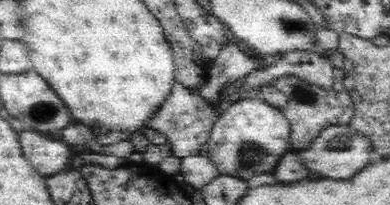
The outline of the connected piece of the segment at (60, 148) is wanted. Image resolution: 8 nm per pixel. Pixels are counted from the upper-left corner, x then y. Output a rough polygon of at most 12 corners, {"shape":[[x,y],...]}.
{"shape":[[36,130],[19,139],[25,157],[44,177],[64,171],[74,152]]}

